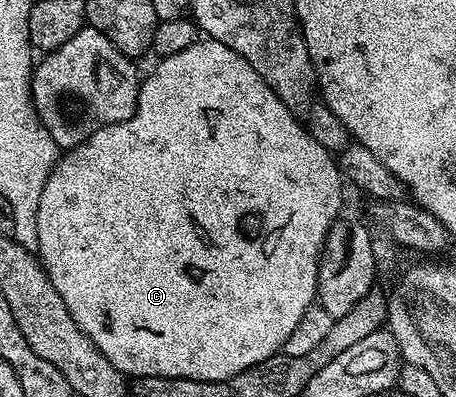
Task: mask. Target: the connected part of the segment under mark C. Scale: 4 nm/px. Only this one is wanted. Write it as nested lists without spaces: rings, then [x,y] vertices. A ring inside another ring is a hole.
[[[198,38],[191,46],[187,46],[187,50],[179,50],[179,54],[164,57],[160,63],[161,65],[158,66],[154,76],[144,77],[141,80],[141,93],[137,95],[137,109],[131,118],[101,128],[91,138],[87,138],[87,142],[83,142],[77,148],[68,149],[58,159],[56,166],[53,167],[47,178],[47,186],[43,186],[43,194],[39,196],[35,252],[42,265],[47,269],[49,280],[55,286],[55,290],[59,290],[59,298],[63,298],[63,306],[67,306],[69,316],[79,326],[79,330],[83,330],[83,334],[100,350],[103,358],[107,358],[107,362],[111,362],[111,366],[115,366],[115,370],[119,370],[127,378],[162,376],[163,378],[191,378],[192,380],[226,380],[267,358],[278,355],[284,349],[287,338],[291,338],[295,326],[299,326],[299,320],[303,318],[303,314],[307,314],[307,310],[314,307],[317,300],[319,257],[326,251],[329,234],[342,215],[341,184],[343,185],[343,177],[334,153],[330,152],[328,148],[319,146],[319,142],[315,142],[315,138],[311,138],[309,129],[305,127],[304,123],[293,117],[295,115],[294,109],[288,108],[279,98],[279,94],[275,94],[275,90],[271,90],[271,86],[267,86],[267,82],[263,82],[263,78],[259,78],[255,66],[251,66],[251,62],[247,62],[247,58],[243,58],[231,46],[218,40]]]

